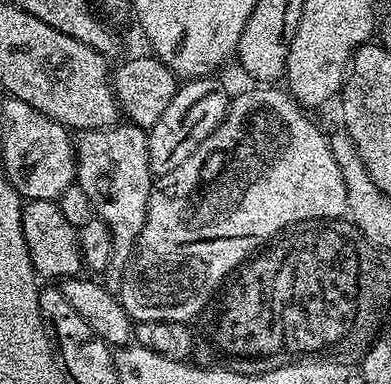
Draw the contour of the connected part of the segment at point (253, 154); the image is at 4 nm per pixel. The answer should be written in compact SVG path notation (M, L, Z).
M251 86L248 92L237 95L231 101L231 107L227 110L227 117L177 170L169 170L169 174L158 177L151 189L151 198L147 207L145 226L141 230L139 240L135 244L135 253L125 270L125 278L121 282L117 297L125 310L131 316L132 321L144 320L168 320L169 322L191 322L191 319L210 302L216 299L215 286L219 284L219 277L223 276L231 265L240 264L249 254L249 249L254 244L262 244L274 241L285 229L298 225L300 222L335 222L347 210L345 198L345 178L341 174L341 166L331 149L330 139L310 120L308 113L300 105L295 103L294 96L288 94L279 86Z

